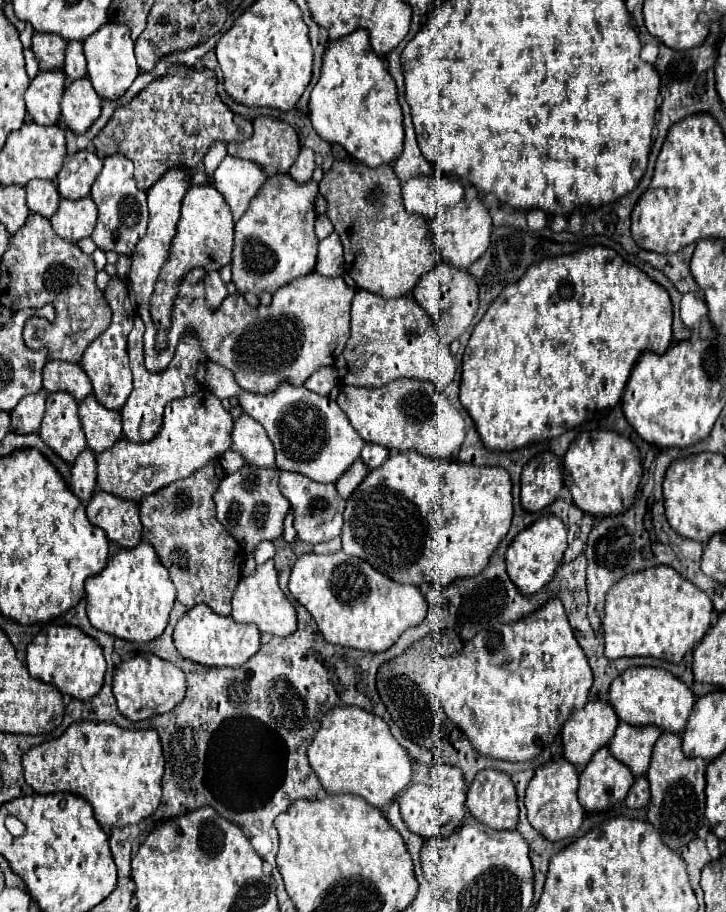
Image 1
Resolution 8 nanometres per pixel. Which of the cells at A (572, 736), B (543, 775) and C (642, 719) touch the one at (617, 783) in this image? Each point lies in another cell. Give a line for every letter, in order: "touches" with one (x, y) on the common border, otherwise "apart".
A: touches (592, 756)
B: touches (577, 793)
C: apart

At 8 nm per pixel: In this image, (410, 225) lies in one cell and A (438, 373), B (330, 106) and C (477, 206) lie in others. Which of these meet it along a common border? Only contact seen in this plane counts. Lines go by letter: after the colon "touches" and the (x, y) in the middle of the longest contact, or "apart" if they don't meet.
A: touches (380, 294)
B: touches (369, 166)
C: touches (432, 242)

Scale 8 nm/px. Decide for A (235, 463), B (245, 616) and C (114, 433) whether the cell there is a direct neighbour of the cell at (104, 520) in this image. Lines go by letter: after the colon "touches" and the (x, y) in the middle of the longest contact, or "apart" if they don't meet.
A: apart
B: apart
C: apart

